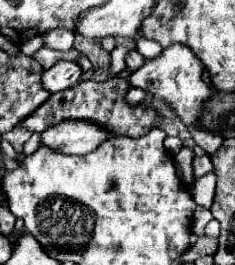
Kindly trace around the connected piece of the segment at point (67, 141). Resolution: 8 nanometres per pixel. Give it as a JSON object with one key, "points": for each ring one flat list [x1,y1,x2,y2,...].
{"points":[[65,120,63,124,55,124,41,132,41,144,51,148,53,152,63,154,87,154,93,152,101,142,105,142,109,132,91,124,91,122,77,122]]}

